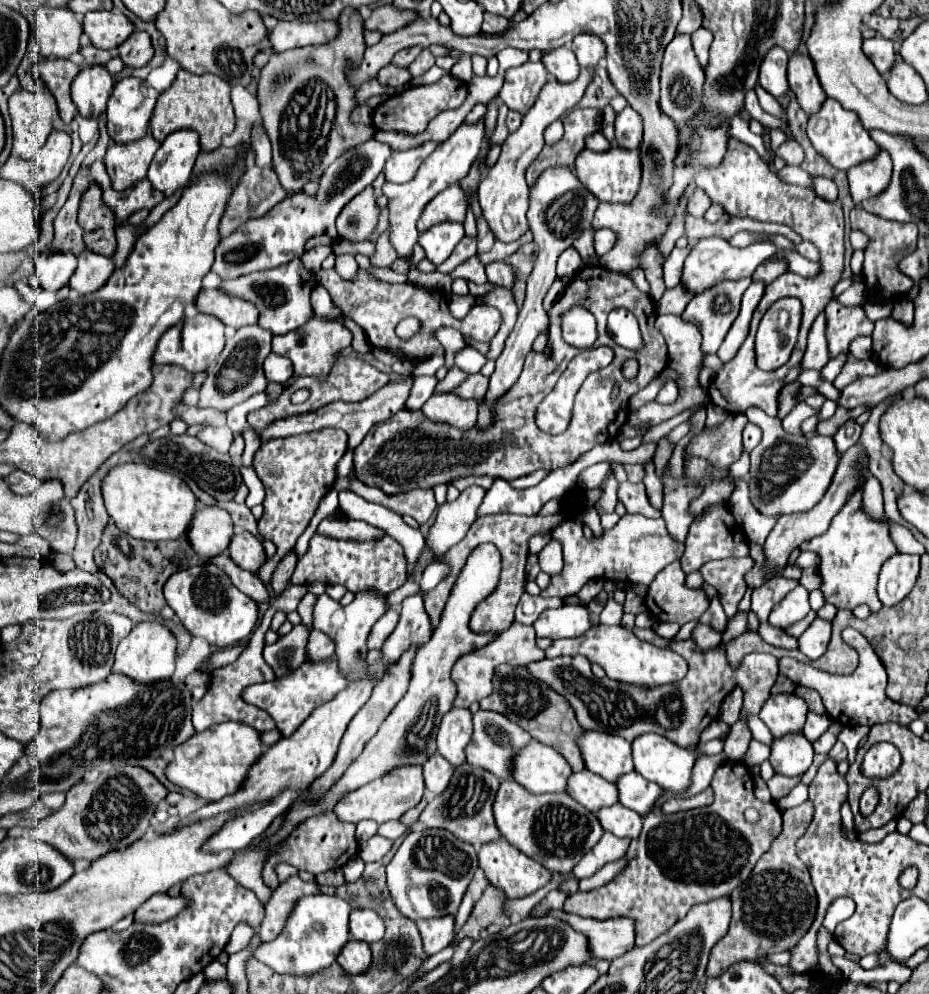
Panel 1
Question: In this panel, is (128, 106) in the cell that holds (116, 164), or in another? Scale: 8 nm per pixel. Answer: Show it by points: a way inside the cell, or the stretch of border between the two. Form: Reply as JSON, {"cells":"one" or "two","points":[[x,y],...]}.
{"cells":"two","points":[[110,141],[124,146],[126,143],[140,142],[142,139],[145,139],[145,136],[148,136],[149,132]]}

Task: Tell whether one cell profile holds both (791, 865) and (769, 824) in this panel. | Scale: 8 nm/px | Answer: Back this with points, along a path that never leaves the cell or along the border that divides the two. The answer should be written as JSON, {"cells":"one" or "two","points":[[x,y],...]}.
{"cells":"two","points":[[730,898],[733,890],[736,890],[739,884],[742,884],[749,878],[759,858],[781,835],[782,811]]}

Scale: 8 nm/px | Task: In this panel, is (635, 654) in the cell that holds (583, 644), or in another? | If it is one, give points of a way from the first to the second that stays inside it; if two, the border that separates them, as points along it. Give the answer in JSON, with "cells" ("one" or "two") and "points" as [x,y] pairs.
{"cells":"one","points":[[611,642]]}

